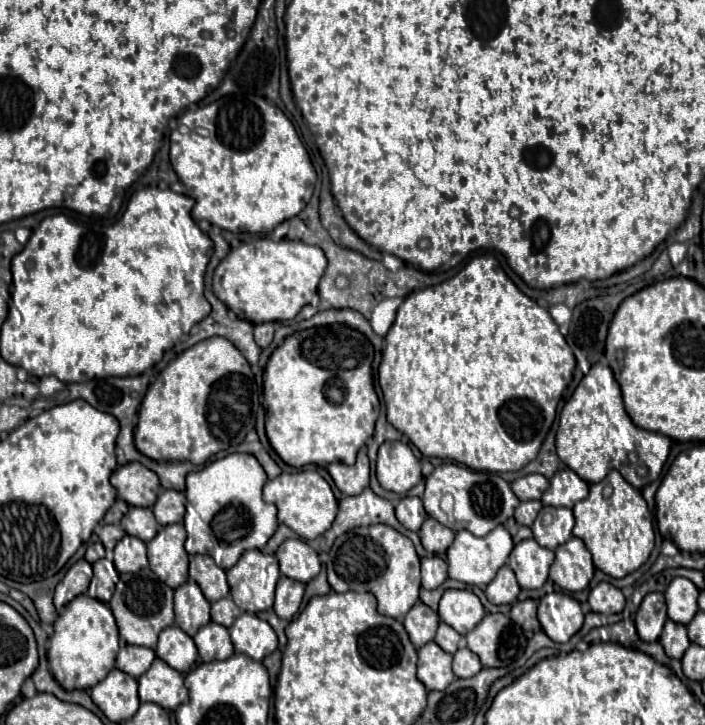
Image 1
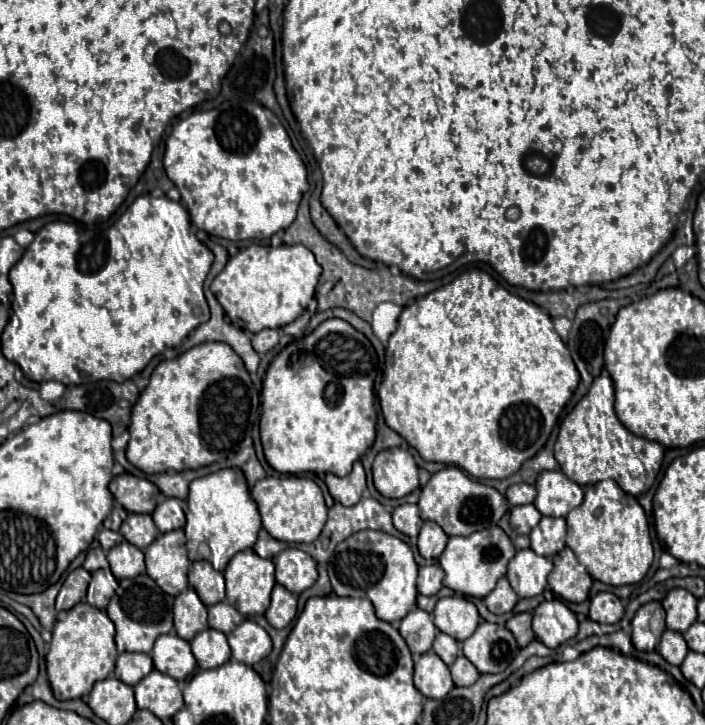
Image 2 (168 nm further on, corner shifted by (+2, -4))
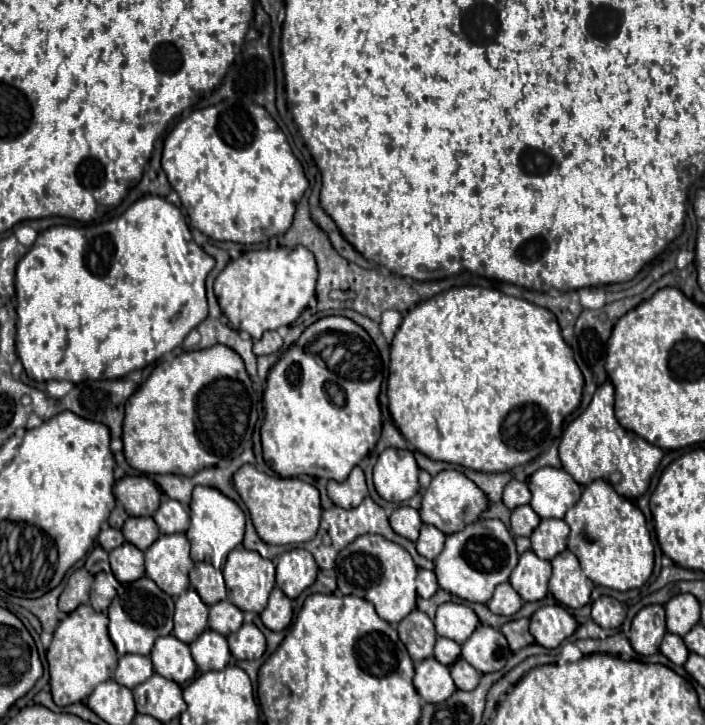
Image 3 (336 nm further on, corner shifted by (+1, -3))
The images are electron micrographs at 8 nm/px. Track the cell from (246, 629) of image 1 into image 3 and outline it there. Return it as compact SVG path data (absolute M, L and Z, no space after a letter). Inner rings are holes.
M242 624L238 632L228 636L228 644L236 660L256 660L266 652L266 638L254 624Z

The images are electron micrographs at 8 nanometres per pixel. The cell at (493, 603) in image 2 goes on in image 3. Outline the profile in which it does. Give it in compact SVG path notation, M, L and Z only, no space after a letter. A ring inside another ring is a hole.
M504 582L504 584L498 584L496 586L494 596L488 602L488 608L494 614L512 616L512 614L516 614L522 608L522 598L518 596L518 592L514 592L514 588L508 582Z

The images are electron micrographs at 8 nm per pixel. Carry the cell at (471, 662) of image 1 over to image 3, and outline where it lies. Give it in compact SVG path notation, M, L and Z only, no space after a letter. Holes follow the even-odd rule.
M458 658L450 666L450 674L452 674L458 690L474 690L480 682L480 672L474 666L466 664L466 660L462 660L462 658Z

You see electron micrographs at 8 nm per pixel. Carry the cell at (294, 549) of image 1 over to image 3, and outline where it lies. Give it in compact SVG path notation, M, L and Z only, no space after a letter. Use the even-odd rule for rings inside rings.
M292 548L276 558L276 586L288 598L296 598L302 590L314 584L318 566L308 550Z

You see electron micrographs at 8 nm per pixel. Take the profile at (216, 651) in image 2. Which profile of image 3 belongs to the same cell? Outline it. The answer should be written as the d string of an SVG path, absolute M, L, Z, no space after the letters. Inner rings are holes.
M214 630L202 632L202 636L198 636L190 644L190 650L192 650L194 662L198 664L200 672L210 672L210 670L224 668L230 662L228 642L222 634L214 632Z

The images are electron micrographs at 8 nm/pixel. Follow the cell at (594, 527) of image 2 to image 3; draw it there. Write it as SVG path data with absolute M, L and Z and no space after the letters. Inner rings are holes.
M594 480L582 492L582 498L564 516L570 526L568 550L576 554L584 574L598 586L624 592L640 588L654 568L654 546L646 519L640 508L620 496L608 482Z

